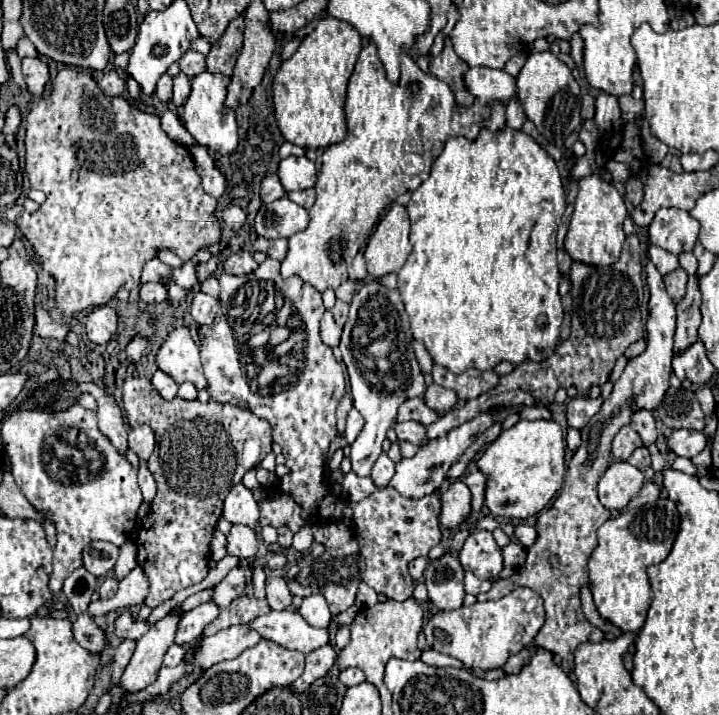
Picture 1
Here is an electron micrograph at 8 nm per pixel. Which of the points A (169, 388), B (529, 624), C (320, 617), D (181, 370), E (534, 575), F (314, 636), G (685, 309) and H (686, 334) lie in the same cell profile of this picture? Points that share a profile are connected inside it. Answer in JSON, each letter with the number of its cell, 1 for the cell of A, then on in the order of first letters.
{"A":1,"B":2,"C":3,"D":4,"E":5,"F":6,"G":7,"H":7}

